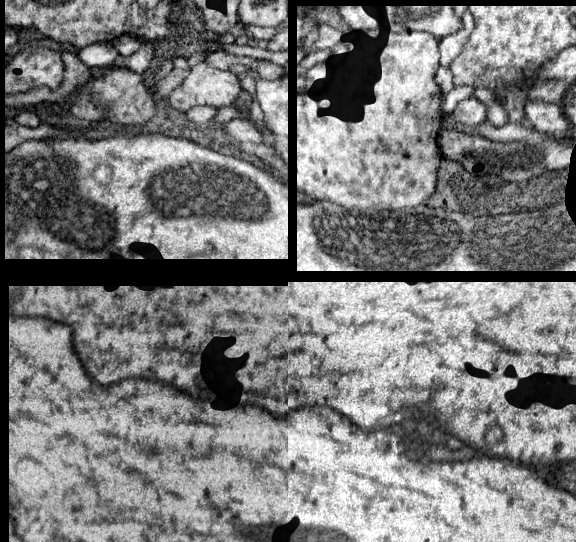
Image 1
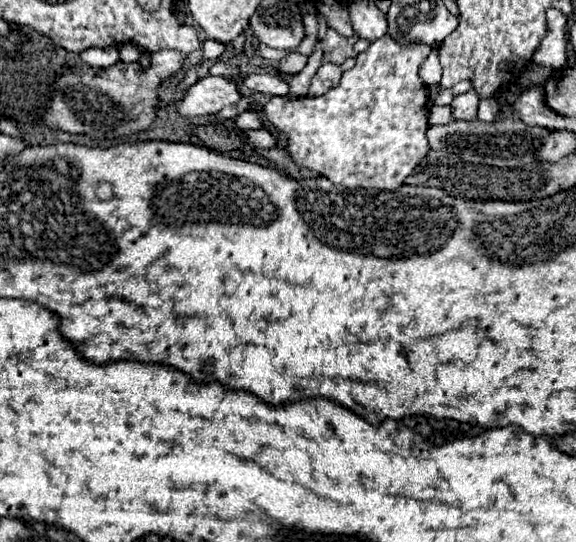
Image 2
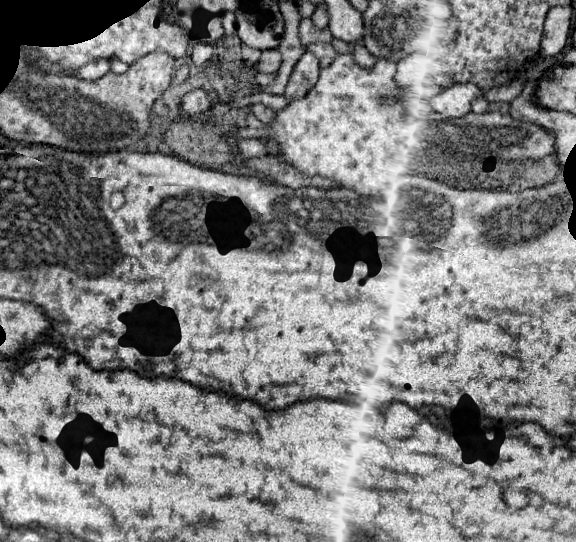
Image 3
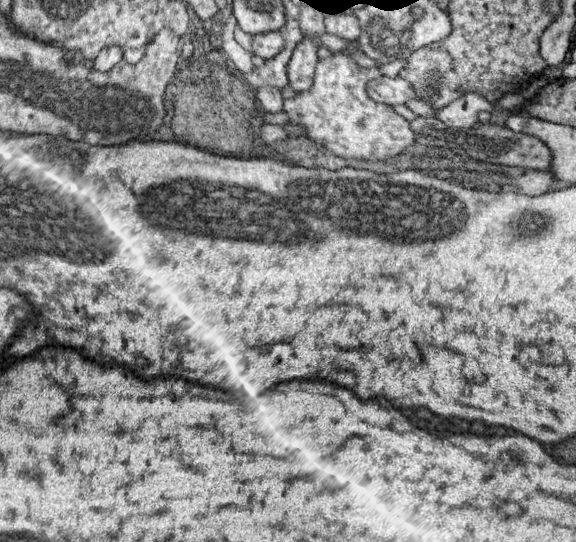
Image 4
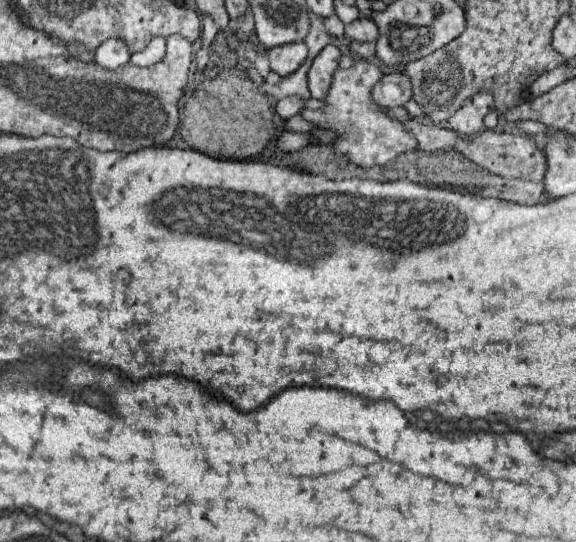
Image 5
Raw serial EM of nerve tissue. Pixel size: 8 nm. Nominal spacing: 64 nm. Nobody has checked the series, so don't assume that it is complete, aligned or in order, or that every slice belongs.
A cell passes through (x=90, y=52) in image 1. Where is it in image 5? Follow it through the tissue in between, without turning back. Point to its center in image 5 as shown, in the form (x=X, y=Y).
(x=113, y=55)

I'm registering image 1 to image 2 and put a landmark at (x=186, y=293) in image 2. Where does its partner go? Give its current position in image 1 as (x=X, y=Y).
(x=181, y=308)

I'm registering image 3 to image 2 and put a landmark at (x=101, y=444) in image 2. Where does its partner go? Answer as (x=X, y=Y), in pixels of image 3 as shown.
(x=115, y=455)

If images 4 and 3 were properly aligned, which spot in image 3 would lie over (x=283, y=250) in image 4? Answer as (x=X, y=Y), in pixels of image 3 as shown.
(x=287, y=266)

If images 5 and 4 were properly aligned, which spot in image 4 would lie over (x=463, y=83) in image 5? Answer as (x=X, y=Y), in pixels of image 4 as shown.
(x=452, y=85)

